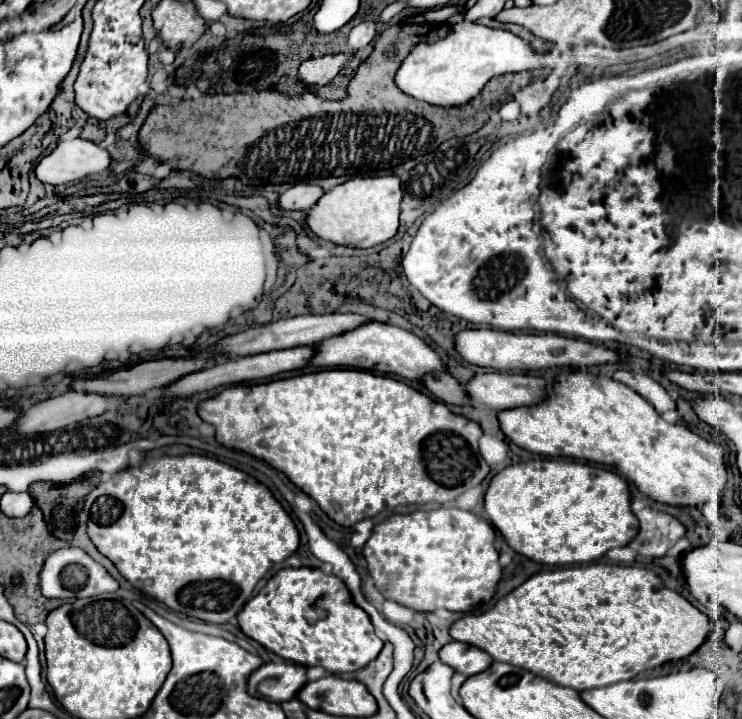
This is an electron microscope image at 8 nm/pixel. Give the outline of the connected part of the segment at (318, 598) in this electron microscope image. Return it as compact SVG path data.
M282 568L268 584L254 596L244 610L238 614L238 624L242 632L260 642L266 650L292 660L302 666L322 666L330 674L346 674L364 668L382 650L382 640L376 636L368 614L354 604L344 582L332 574L324 574L320 568Z

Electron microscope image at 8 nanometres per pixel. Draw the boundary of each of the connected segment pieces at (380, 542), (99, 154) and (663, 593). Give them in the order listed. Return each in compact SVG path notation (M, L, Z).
M454 506L392 514L374 526L362 554L374 586L384 598L418 612L434 612L438 608L470 612L470 608L492 598L502 574L492 526L478 520L476 514Z
M60 140L60 144L38 162L36 178L44 184L66 184L106 172L110 162L112 156L90 140Z
M592 562L541 571L498 600L492 610L456 620L450 636L488 652L498 662L520 666L540 678L582 692L630 680L644 670L692 654L706 640L708 628L710 618L678 592L668 590L652 570Z

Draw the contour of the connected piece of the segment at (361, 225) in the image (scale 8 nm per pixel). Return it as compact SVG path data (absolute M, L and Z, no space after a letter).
M356 176L326 192L306 214L306 226L322 240L350 248L372 248L390 240L398 230L402 182L396 176Z

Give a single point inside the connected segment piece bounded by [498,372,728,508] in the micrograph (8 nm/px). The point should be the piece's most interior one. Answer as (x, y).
(593, 418)

